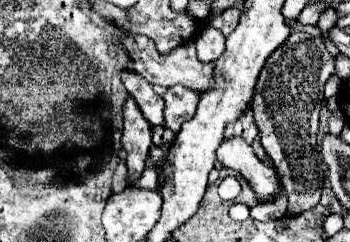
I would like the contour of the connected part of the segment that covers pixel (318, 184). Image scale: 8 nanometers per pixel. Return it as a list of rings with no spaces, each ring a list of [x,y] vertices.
[[[292,33],[264,65],[252,99],[252,111],[260,129],[260,141],[274,161],[282,189],[288,195],[288,215],[298,215],[320,203],[324,163],[318,151],[318,115],[324,99],[324,83],[334,73],[334,57],[320,37]]]

